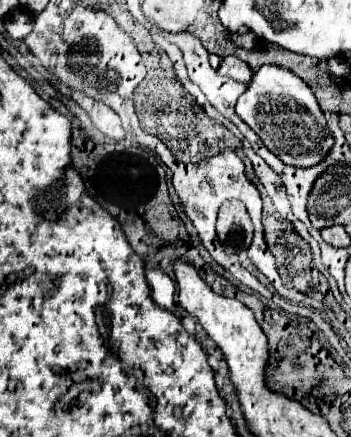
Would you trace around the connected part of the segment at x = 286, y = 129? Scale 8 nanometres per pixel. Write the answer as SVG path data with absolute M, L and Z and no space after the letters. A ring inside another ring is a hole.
M271 64L261 66L247 90L239 96L235 112L241 120L255 130L263 144L291 166L313 166L317 164L333 146L331 132L327 130L325 116L311 92L311 88L287 68L277 68Z

